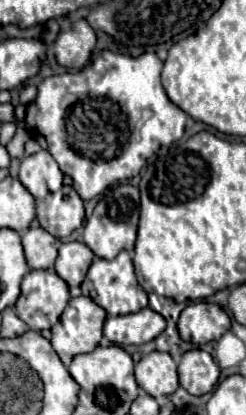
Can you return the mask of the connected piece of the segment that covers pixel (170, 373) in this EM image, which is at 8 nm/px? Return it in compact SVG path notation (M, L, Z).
M152 351L144 355L136 369L136 381L138 385L152 395L154 399L172 395L178 389L178 373L176 373L176 363L168 353L162 351Z

